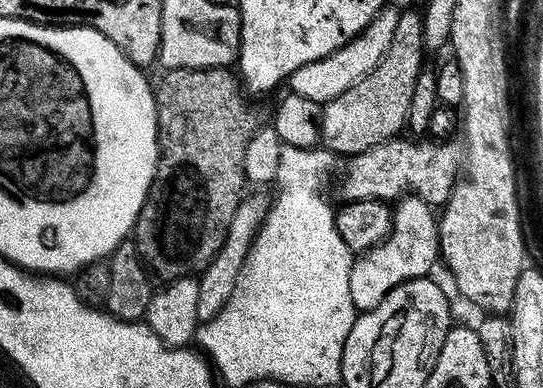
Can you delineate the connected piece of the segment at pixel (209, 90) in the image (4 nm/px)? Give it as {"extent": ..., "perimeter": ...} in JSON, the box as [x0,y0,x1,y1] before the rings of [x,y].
{"extent":[135,67,259,282],"perimeter":[[[228,67],[170,68],[160,73],[161,81],[155,84],[157,173],[153,175],[145,204],[137,215],[135,243],[152,275],[162,276],[165,282],[184,276],[196,277],[204,272],[215,254],[219,254],[236,208],[240,206],[242,193],[247,188],[243,154],[247,154],[247,142],[251,142],[256,134],[259,121],[256,110],[245,104],[246,97],[238,73],[229,71],[233,70]]]}

